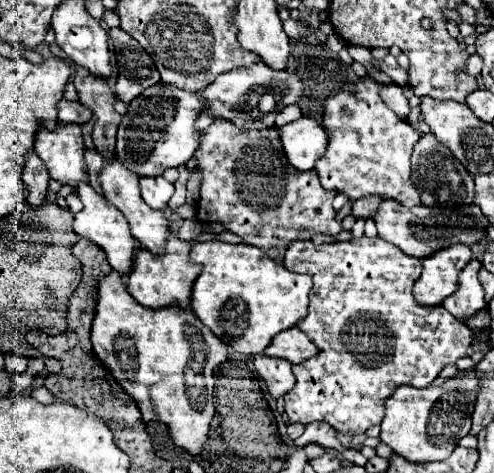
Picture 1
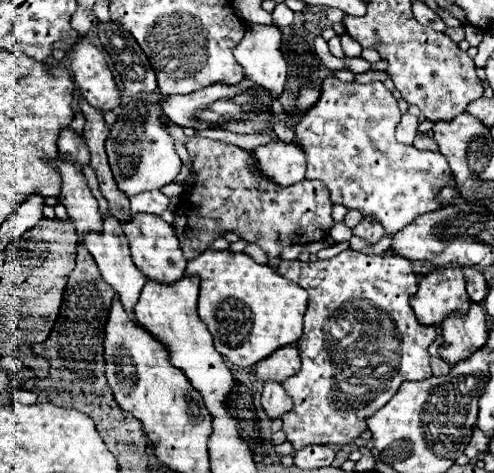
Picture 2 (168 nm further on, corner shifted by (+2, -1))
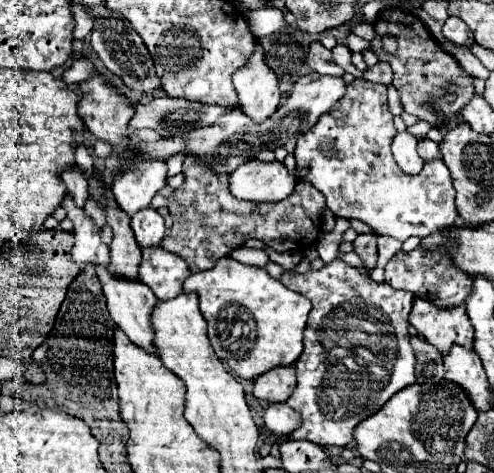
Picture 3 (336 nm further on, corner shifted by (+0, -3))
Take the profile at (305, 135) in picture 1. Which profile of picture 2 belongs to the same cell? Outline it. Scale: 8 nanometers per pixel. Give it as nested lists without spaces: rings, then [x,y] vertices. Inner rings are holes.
[[[272,141],[264,147],[258,147],[254,151],[254,159],[260,175],[268,177],[268,181],[280,187],[290,187],[298,181],[304,181],[306,155],[294,143]]]

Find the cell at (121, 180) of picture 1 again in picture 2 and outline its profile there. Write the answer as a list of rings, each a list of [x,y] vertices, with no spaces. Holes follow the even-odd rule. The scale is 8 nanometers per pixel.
[[[132,215],[130,223],[122,225],[124,235],[128,237],[128,245],[132,251],[132,259],[136,263],[136,267],[150,279],[150,281],[158,281],[158,283],[176,283],[178,279],[184,277],[184,269],[186,269],[186,259],[180,251],[178,239],[174,235],[172,225],[168,225],[166,221],[162,221],[156,215]]]

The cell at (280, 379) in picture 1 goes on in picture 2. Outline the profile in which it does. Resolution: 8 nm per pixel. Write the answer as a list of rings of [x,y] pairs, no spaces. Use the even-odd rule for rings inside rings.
[[[268,381],[264,385],[260,403],[262,403],[262,409],[266,411],[266,415],[270,419],[280,419],[284,413],[292,411],[292,399],[288,399],[286,391],[276,381]]]

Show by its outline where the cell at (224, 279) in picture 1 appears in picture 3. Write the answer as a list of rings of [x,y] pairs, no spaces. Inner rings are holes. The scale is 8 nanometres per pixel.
[[[222,257],[212,269],[192,273],[184,281],[186,293],[198,293],[200,311],[208,321],[208,337],[216,355],[242,379],[256,379],[278,365],[292,365],[302,353],[304,327],[312,303],[286,289],[266,269]]]

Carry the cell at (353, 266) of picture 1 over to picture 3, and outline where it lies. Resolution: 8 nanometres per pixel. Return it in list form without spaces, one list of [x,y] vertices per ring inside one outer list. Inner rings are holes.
[[[334,259],[318,271],[284,271],[280,281],[290,291],[296,291],[312,301],[312,311],[304,331],[304,351],[294,363],[298,383],[294,393],[286,401],[292,409],[300,411],[302,425],[300,429],[292,431],[288,439],[306,439],[322,447],[344,447],[354,439],[354,429],[358,423],[362,423],[362,419],[368,419],[370,415],[380,411],[382,405],[386,405],[386,401],[400,389],[416,383],[416,353],[410,347],[408,333],[408,313],[412,309],[414,295],[410,291],[394,289],[386,281],[376,283],[368,273],[360,273],[356,267],[344,263],[342,259]],[[376,363],[380,363],[382,367],[380,373],[374,367]],[[360,369],[364,369],[364,373],[360,373]]]

